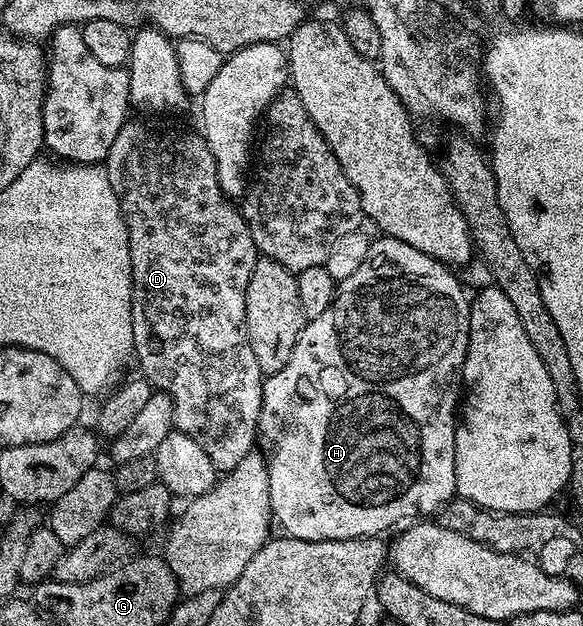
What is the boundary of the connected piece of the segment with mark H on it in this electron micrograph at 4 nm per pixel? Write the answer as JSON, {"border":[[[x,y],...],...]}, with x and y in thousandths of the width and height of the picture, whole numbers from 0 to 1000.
{"border":[[[662,375],[648,382],[638,383],[633,407],[626,420],[612,427],[612,435],[599,439],[599,446],[580,450],[575,476],[571,484],[564,484],[564,492],[552,503],[544,503],[544,510],[521,518],[503,554],[503,567],[496,567],[496,580],[489,580],[482,593],[463,597],[451,612],[443,696],[449,709],[453,704],[465,711],[458,738],[465,823],[477,843],[480,839],[485,843],[480,847],[496,858],[525,864],[648,858],[662,853],[662,845],[671,845],[676,839],[690,840],[707,829],[732,829],[751,821],[782,792],[780,682],[784,655],[791,647],[794,581],[804,548],[804,468],[791,449],[787,457],[786,446],[774,438],[779,435],[758,417],[729,407],[729,401],[715,401],[715,395],[702,395],[702,388],[688,388],[688,382]]]}

